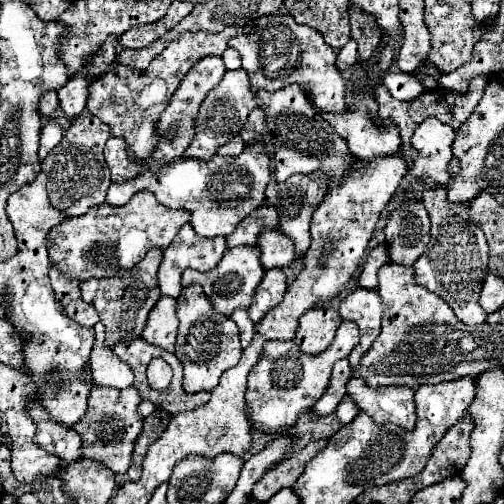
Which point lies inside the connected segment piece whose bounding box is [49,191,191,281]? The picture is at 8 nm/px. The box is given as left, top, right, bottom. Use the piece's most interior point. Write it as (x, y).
(106, 240)

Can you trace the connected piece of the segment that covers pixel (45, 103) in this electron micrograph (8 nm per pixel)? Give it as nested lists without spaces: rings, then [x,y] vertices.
[[[55,91],[43,93],[43,97],[39,99],[39,105],[37,105],[41,117],[49,117],[57,107],[59,107],[59,99],[57,99],[57,93]]]

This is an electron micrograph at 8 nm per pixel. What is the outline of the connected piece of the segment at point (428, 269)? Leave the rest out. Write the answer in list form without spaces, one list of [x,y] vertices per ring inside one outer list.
[[[423,187],[423,205],[431,217],[431,241],[421,259],[413,265],[415,279],[419,285],[427,285],[429,291],[445,299],[465,325],[483,325],[487,313],[479,305],[479,293],[487,277],[489,261],[489,245],[483,231],[469,221],[467,205],[447,201],[445,189]]]

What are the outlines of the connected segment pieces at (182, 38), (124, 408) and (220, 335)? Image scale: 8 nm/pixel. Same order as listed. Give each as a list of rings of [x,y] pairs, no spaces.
[[[225,27],[221,33],[207,33],[207,31],[187,31],[173,39],[163,53],[159,53],[145,71],[135,71],[131,67],[117,65],[109,69],[103,77],[91,83],[87,109],[91,115],[99,117],[105,125],[109,125],[115,137],[123,137],[129,143],[129,155],[135,161],[143,161],[151,157],[159,135],[157,135],[157,119],[167,107],[171,95],[179,87],[185,73],[203,57],[207,55],[221,55],[227,49],[227,43],[237,33],[249,33],[251,27]]]
[[[93,385],[85,417],[73,425],[73,429],[83,439],[83,447],[81,447],[83,457],[103,463],[113,473],[125,473],[131,465],[135,439],[143,431],[143,417],[137,413],[139,403],[141,403],[141,395],[139,395],[139,389],[135,389],[133,385],[127,389]]]
[[[197,283],[183,287],[183,293],[177,297],[177,317],[179,317],[179,329],[177,329],[175,355],[179,357],[185,369],[183,387],[187,393],[211,391],[213,387],[217,387],[223,371],[235,367],[241,359],[239,333],[235,329],[235,323],[229,317],[215,313],[211,301],[203,295],[203,289]]]

